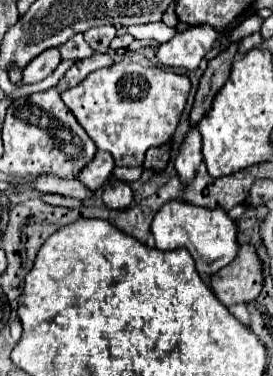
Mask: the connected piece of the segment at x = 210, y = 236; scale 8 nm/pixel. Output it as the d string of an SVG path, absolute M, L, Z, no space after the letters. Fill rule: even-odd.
M172 199L162 205L152 221L152 233L156 237L156 247L160 251L172 251L178 247L186 247L196 261L196 269L202 275L212 275L226 263L230 263L238 253L236 239L236 223L228 217L224 209L208 209L198 207L180 199Z

